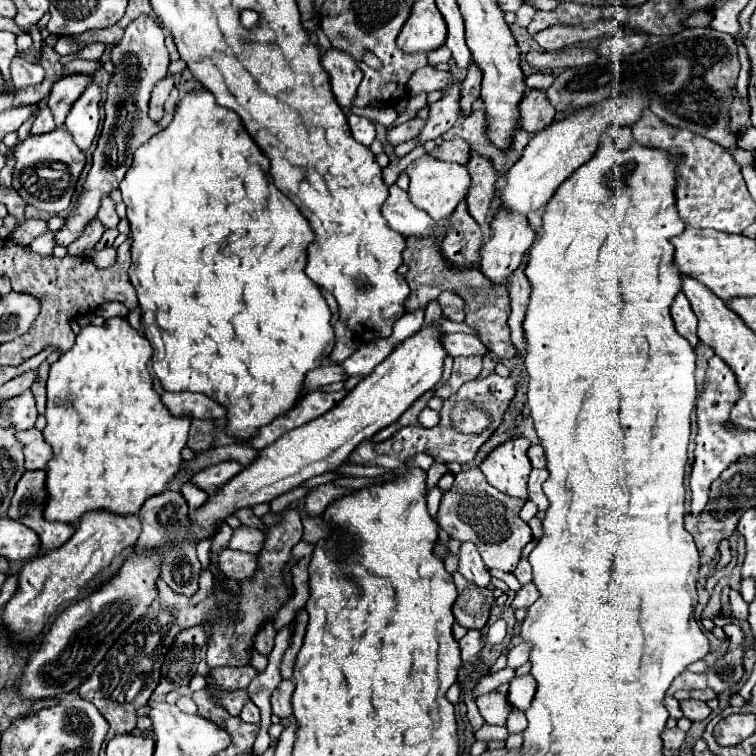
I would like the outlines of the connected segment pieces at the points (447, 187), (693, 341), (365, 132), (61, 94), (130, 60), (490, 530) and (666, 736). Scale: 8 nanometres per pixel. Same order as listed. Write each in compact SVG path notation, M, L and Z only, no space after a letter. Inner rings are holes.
M421 155L419 159L415 159L407 169L405 173L409 175L409 189L407 189L407 195L411 199L411 203L415 203L415 207L423 209L431 219L445 219L449 217L457 203L465 197L467 189L469 189L469 173L467 173L467 167L459 165L459 163L451 163L451 161L441 161L441 159L435 159L431 155Z
M679 293L671 305L671 317L673 317L673 325L675 331L681 333L681 337L685 337L689 341L691 347L699 345L699 337L697 337L697 317L687 301L687 297L683 293Z
M349 115L349 127L351 127L351 135L363 143L365 147L369 147L375 139L375 127L369 119L365 117L357 117L357 115Z
M71 75L71 77L59 79L59 81L53 85L51 95L49 95L49 99L47 99L47 105L49 105L49 109L53 111L53 117L57 119L57 121L55 121L57 127L63 127L65 117L67 117L71 105L73 105L75 99L81 95L81 91L85 91L87 83L91 83L91 77L87 77L87 75Z
M141 15L125 29L123 41L113 47L111 61L115 63L115 75L107 83L105 123L101 137L97 141L97 149L93 153L93 165L75 209L67 215L63 229L55 233L55 243L67 247L83 233L83 227L97 215L101 197L117 189L119 183L123 181L125 173L133 163L133 153L137 151L137 147L141 147L153 135L157 135L157 131L161 131L161 127L157 127L155 121L149 117L147 109L153 85L167 77L169 55L163 39L165 39L163 29L151 17Z
M479 467L475 469L465 469L459 475L455 475L455 485L447 493L443 493L439 511L437 511L437 523L443 527L453 539L459 541L471 541L479 549L481 557L487 563L487 569L499 569L513 573L523 547L533 539L531 529L525 521L521 521L519 511L525 501L513 499L495 487L491 487L481 473ZM491 519L509 519L509 537L507 537L507 523L503 527L501 523L501 537L499 537L499 523L495 525Z
M665 729L663 731L663 747L665 749L679 749L683 739L685 739L685 733L679 729Z

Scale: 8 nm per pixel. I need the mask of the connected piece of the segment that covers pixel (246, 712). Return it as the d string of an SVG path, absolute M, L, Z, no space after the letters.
M247 701L241 709L241 715L239 715L245 723L259 723L259 707L251 701Z

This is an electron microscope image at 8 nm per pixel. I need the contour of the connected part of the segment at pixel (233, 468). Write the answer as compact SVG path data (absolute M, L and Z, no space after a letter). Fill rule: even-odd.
M223 461L223 463L217 463L217 465L201 469L189 481L197 483L197 487L201 487L207 495L213 495L213 491L217 491L231 477L235 477L241 469L243 467L239 463L235 463L235 461Z

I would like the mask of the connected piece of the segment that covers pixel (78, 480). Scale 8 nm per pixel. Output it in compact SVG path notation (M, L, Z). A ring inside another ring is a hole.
M113 317L113 319L107 319L105 325L97 327L97 325L87 325L81 329L81 333L77 335L75 339L75 345L63 353L59 357L59 361L55 361L51 365L51 371L49 371L49 379L47 379L47 411L45 411L45 419L47 419L47 425L43 429L43 437L45 441L53 447L53 459L49 461L45 473L45 491L47 491L47 503L45 503L45 519L47 521L59 521L59 523L71 523L71 525L77 525L81 515L87 513L87 511L95 511L95 509L103 509L103 511L109 511L109 513L117 513L117 515L133 515L141 509L141 505L145 503L145 499L153 497L153 495L159 495L161 491L165 491L165 485L169 481L173 481L173 477L179 473L181 469L181 451L187 443L187 437L189 437L189 425L191 425L191 419L181 419L181 417L173 417L165 405L161 403L159 395L155 393L153 389L153 379L147 371L147 361L151 359L151 343L139 335L133 327L129 327L127 319L121 319L121 317Z

